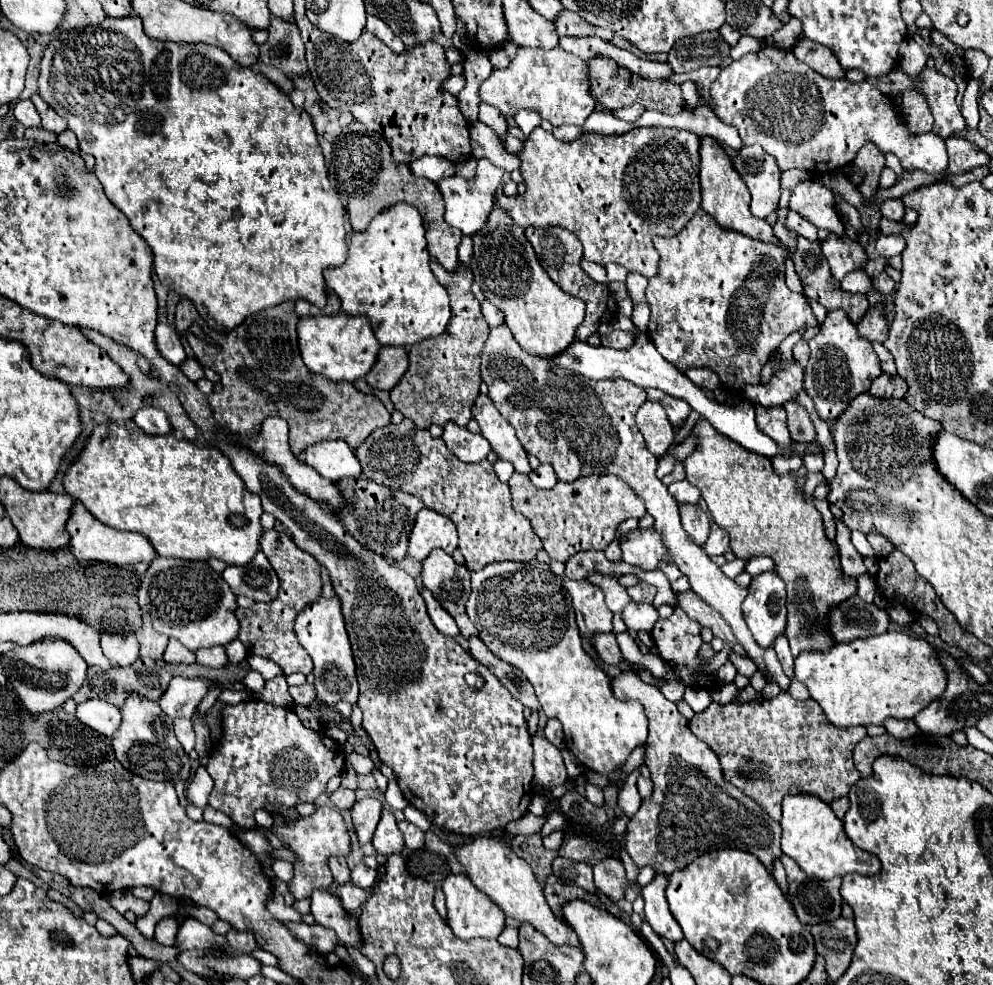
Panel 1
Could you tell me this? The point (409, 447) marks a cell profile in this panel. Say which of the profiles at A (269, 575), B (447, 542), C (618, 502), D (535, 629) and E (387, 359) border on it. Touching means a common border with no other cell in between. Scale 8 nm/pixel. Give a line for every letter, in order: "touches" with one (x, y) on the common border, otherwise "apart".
A: apart
B: touches (449, 519)
C: touches (524, 516)
D: touches (502, 561)
E: apart

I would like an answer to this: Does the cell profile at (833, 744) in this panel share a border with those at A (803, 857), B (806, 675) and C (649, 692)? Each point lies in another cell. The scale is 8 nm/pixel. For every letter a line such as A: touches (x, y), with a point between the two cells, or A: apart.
A: touches (797, 794)
B: touches (828, 719)
C: touches (725, 778)

